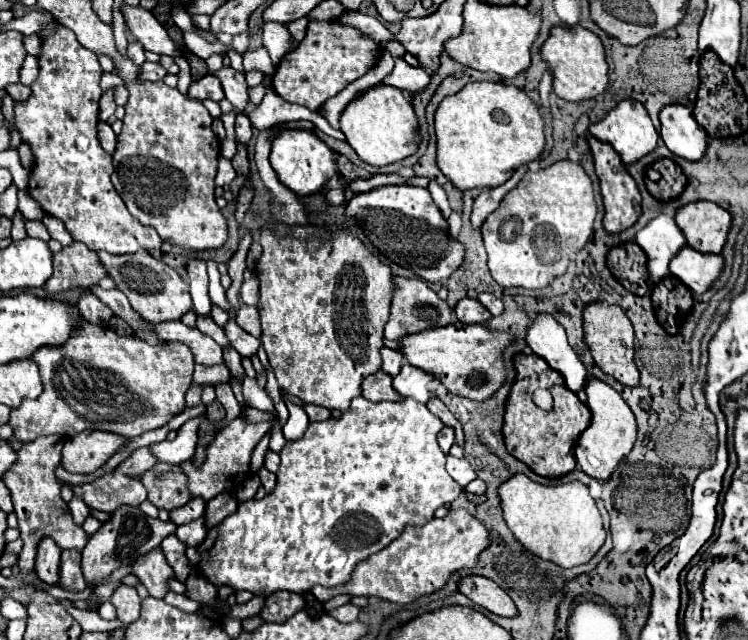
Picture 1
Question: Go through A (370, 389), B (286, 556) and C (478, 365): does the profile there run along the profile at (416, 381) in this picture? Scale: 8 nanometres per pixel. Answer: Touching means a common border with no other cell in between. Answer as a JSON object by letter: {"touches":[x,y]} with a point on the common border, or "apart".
{"A":{"touches":[396,389]},"B":{"touches":[415,399]},"C":{"touches":[420,368]}}

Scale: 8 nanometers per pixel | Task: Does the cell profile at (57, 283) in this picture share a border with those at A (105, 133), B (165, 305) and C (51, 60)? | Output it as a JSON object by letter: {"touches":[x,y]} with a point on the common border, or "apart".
{"A":"apart","B":{"touches":[102,263]},"C":{"touches":[85,245]}}

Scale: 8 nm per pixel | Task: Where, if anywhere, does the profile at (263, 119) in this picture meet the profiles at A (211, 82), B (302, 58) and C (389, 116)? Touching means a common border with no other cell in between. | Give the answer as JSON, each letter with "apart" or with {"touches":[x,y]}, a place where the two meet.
{"A":"apart","B":{"touches":[291,102]},"C":{"touches":[344,134]}}

